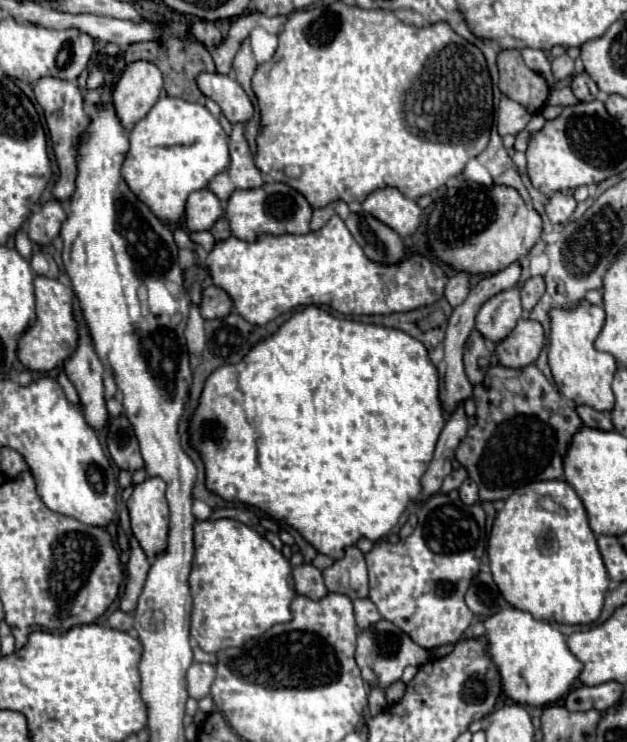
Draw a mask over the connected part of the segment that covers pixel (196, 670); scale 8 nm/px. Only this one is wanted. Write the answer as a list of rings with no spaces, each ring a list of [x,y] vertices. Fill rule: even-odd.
[[[193,663],[187,671],[187,693],[193,699],[201,699],[209,695],[211,683],[215,679],[215,667],[209,663]]]

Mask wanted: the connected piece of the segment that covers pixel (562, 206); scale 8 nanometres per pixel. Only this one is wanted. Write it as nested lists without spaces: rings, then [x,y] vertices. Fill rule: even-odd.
[[[557,191],[557,193],[549,195],[547,199],[549,201],[545,205],[545,213],[551,219],[551,223],[565,223],[577,207],[575,197],[571,193],[565,193],[565,191]]]

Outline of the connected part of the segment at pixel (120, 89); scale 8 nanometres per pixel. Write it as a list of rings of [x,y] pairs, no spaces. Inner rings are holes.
[[[133,61],[113,89],[113,103],[125,129],[131,129],[153,107],[163,91],[163,75],[151,61]]]

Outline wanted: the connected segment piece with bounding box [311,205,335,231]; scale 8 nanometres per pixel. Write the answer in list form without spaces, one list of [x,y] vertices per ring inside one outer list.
[[[328,205],[325,208],[314,210],[312,220],[311,220],[311,229],[312,231],[317,231],[325,225],[327,221],[335,214],[331,205]]]

